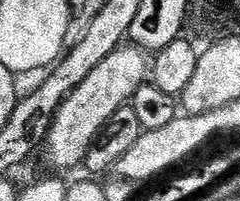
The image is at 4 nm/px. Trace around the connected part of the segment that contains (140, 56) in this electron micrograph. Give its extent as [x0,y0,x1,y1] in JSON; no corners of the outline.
[44,46,148,168]

